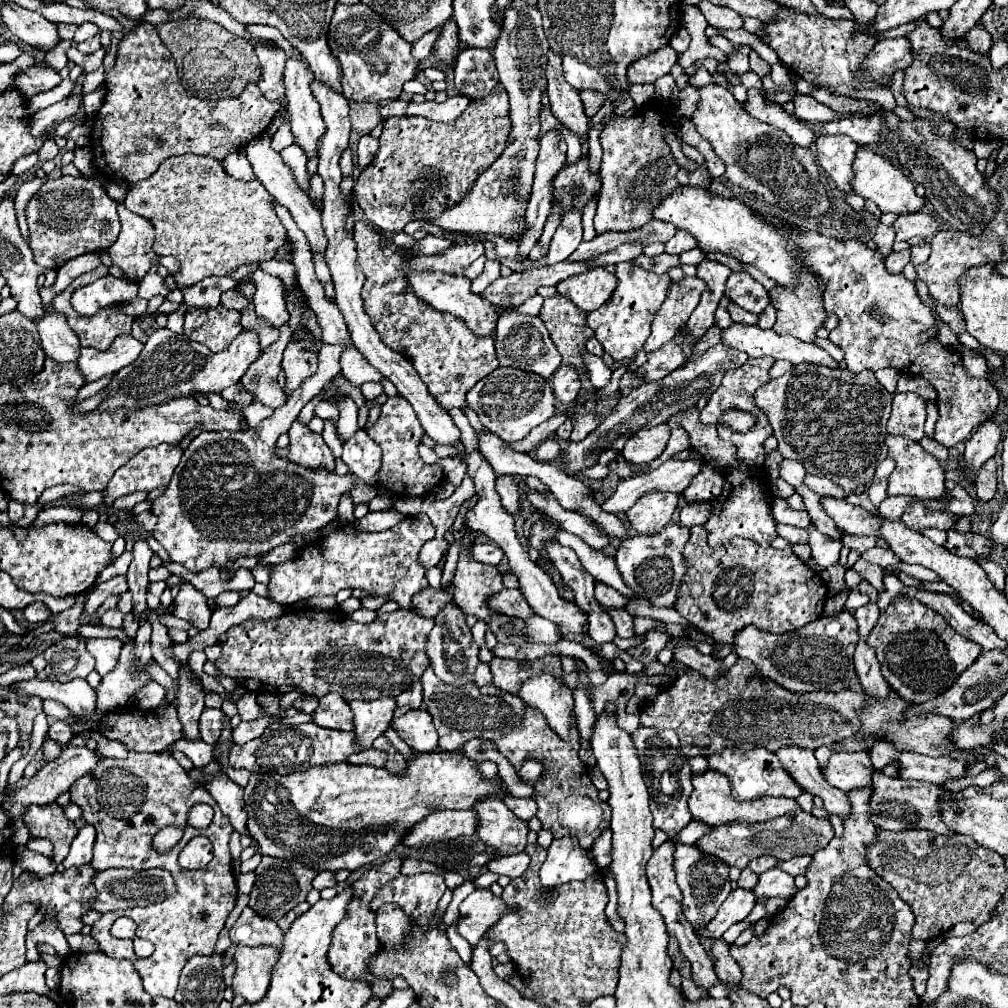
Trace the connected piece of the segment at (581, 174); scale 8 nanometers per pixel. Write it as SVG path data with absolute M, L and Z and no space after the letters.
M579 159L579 163L563 167L563 171L559 171L559 175L553 181L553 187L555 199L561 201L563 211L573 207L583 209L587 199L591 199L599 191L601 179L599 175L593 175L589 171L587 159Z

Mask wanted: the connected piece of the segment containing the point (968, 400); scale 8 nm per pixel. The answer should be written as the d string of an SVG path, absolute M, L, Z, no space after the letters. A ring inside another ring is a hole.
M681 185L653 215L689 231L707 253L725 253L741 263L749 263L781 287L795 289L803 271L813 273L825 285L825 311L839 317L839 325L829 333L829 339L845 351L845 367L853 373L897 367L927 379L937 389L939 405L939 421L933 437L945 447L951 449L967 439L975 427L983 425L997 411L999 393L995 387L989 381L969 379L961 355L939 343L931 309L921 303L915 285L903 273L887 273L883 267L885 259L859 239L841 241L811 229L775 225L739 199L713 197L705 189Z

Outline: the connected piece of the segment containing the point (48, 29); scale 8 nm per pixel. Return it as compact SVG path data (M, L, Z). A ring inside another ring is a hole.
M5 1L1 9L3 21L9 31L25 45L41 51L51 51L59 43L57 25L47 21L43 15L27 11L11 1Z

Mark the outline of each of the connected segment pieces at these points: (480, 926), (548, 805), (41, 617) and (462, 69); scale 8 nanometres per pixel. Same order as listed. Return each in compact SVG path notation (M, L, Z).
M475 889L459 907L457 931L475 947L481 935L501 919L503 911L511 911L511 907L503 905L499 895L493 895L491 889Z
M527 707L521 727L515 727L509 735L501 737L497 741L497 749L513 763L515 769L521 767L521 763L527 757L535 757L545 765L541 781L535 785L535 801L539 805L537 817L543 823L543 829L551 831L555 839L561 837L575 837L581 845L581 849L591 849L591 843L609 829L609 817L611 809L607 801L601 801L597 797L597 789L589 779L587 765L579 759L579 735L573 733L569 741L563 741L559 735L555 735L547 721L543 719L543 713L537 709Z
M31 603L25 607L25 619L29 623L43 623L47 619L49 611L47 611L47 605L45 603Z
M463 49L455 61L455 87L471 101L485 99L499 83L495 59L487 49Z

